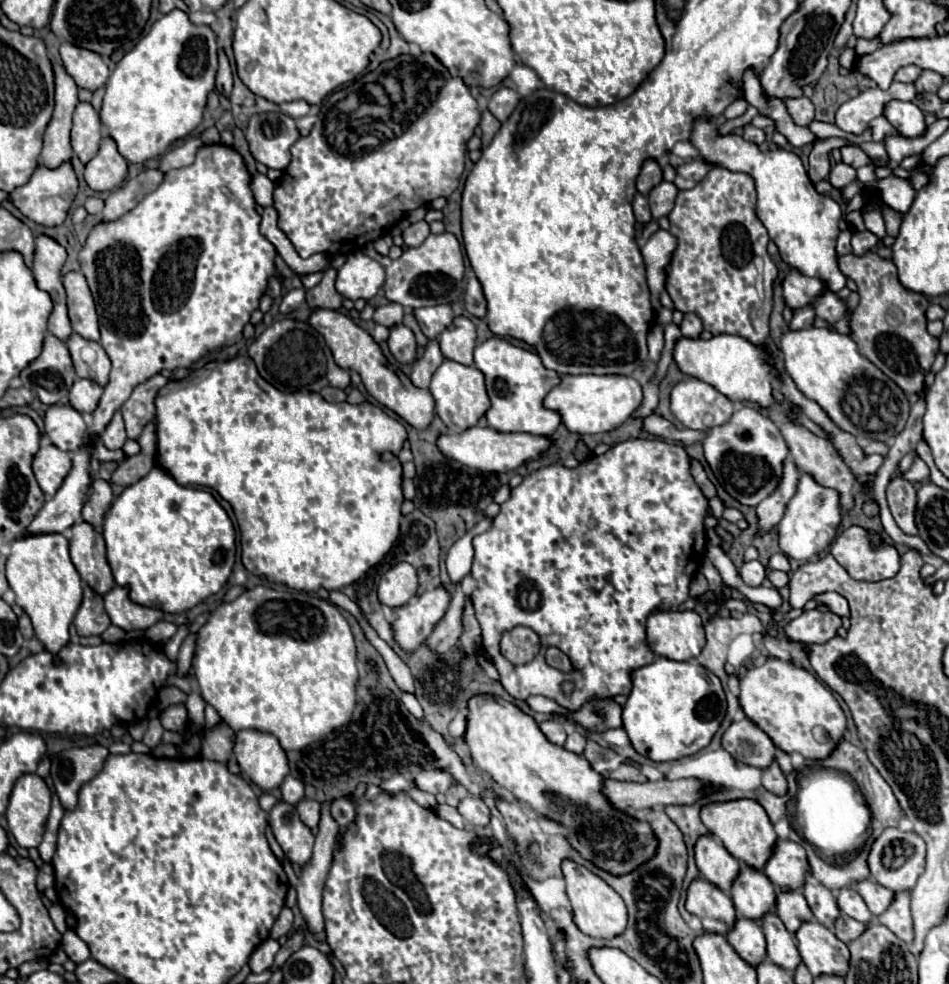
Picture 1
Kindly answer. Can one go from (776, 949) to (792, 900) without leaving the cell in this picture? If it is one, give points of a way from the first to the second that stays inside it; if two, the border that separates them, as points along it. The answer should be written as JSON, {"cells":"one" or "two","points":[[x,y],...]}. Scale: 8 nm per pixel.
{"cells":"two","points":[[774,912],[781,918],[781,921],[783,921],[783,923],[785,924],[787,931],[789,931],[789,933],[792,933],[794,936]]}

